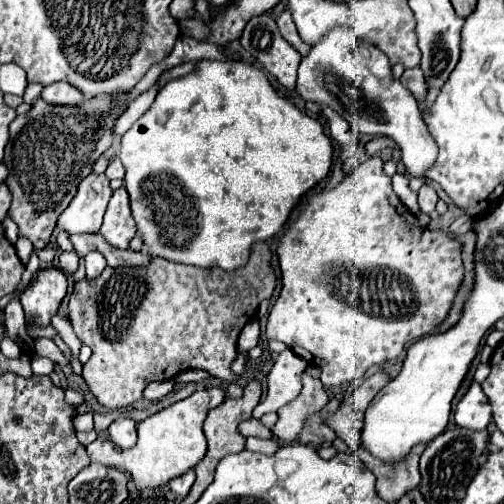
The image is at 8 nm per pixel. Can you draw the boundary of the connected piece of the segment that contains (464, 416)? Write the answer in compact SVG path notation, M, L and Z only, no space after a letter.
M473 381L467 389L467 393L463 395L463 399L457 403L457 411L455 411L455 423L459 427L467 427L473 431L485 429L491 421L491 405L487 395L483 393L481 385L477 381Z

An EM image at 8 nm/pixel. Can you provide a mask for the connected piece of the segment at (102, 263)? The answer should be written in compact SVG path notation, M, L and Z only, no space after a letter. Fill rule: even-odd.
M91 251L85 255L85 267L87 267L87 279L93 279L107 267L107 261L99 251Z

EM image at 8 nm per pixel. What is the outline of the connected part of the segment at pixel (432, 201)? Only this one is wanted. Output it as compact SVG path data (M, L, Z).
M423 185L423 187L419 189L419 209L421 209L423 213L431 213L431 211L435 211L437 201L439 201L439 197L437 197L437 193L435 193L433 187Z

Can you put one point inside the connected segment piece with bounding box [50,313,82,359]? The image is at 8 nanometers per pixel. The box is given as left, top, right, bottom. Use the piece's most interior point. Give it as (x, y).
(62, 325)

